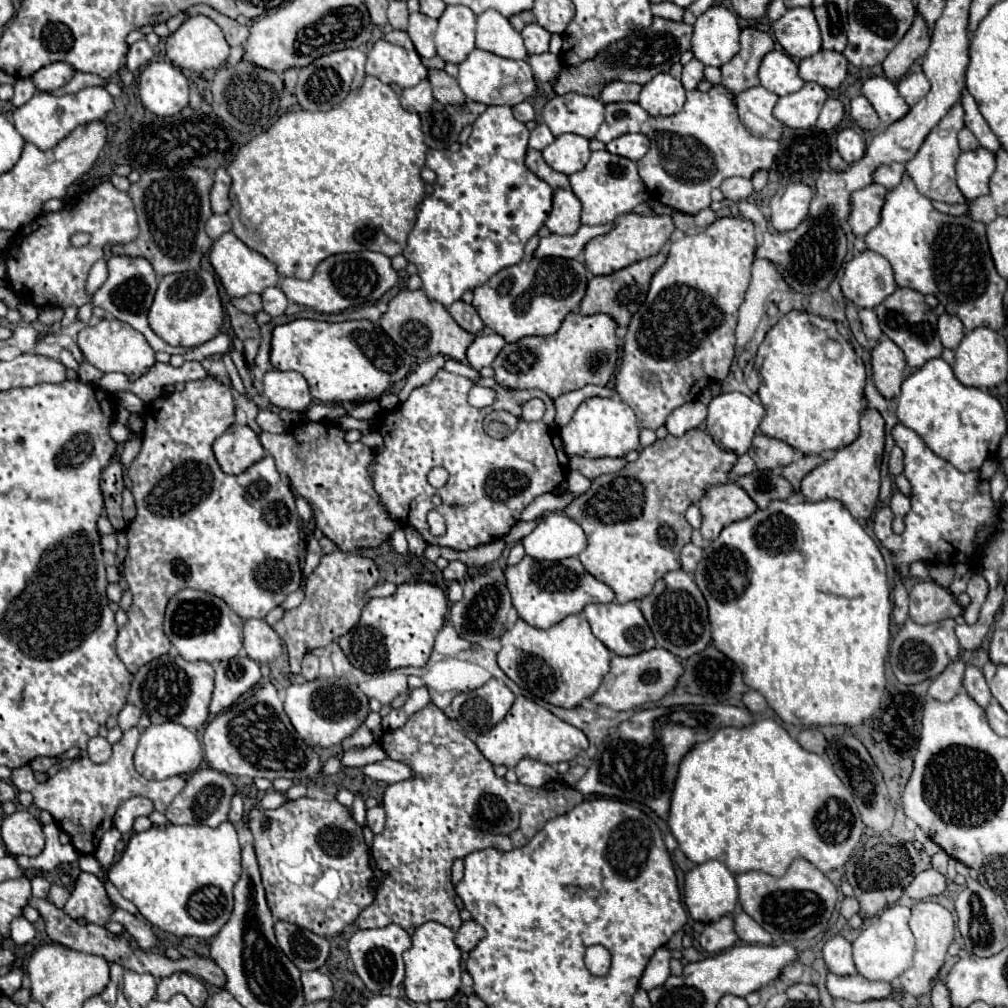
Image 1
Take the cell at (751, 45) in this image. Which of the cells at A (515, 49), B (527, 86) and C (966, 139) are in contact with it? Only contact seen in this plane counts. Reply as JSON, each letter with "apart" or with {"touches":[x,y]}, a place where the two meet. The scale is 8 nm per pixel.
{"A":"apart","B":"apart","C":"apart"}

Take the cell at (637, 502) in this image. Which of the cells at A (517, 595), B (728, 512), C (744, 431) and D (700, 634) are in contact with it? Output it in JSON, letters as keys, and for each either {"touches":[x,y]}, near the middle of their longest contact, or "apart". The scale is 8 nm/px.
{"A":{"touches":[596,578]},"B":{"touches":[709,487]},"C":{"touches":[717,443]},"D":{"touches":[656,582]}}

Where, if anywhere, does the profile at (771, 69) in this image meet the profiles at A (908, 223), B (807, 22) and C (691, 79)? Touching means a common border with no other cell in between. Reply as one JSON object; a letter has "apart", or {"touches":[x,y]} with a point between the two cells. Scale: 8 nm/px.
{"A":"apart","B":{"touches":[788,54]},"C":"apart"}

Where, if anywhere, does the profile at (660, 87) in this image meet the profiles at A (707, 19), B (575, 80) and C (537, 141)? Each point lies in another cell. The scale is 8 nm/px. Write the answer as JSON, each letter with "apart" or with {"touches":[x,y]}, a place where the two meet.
{"A":"apart","B":{"touches":[654,76]},"C":"apart"}

